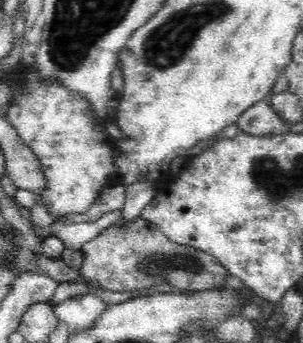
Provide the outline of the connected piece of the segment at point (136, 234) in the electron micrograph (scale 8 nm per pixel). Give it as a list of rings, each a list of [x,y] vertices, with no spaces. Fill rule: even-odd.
[[[139,216],[135,221],[125,223],[117,221],[101,231],[89,242],[80,248],[82,252],[82,266],[79,269],[81,278],[89,285],[97,286],[109,291],[135,291],[169,283],[180,289],[193,291],[213,290],[225,285],[225,279],[229,273],[215,256],[205,253],[195,247],[181,245],[171,241],[157,226],[151,225],[147,220]]]

